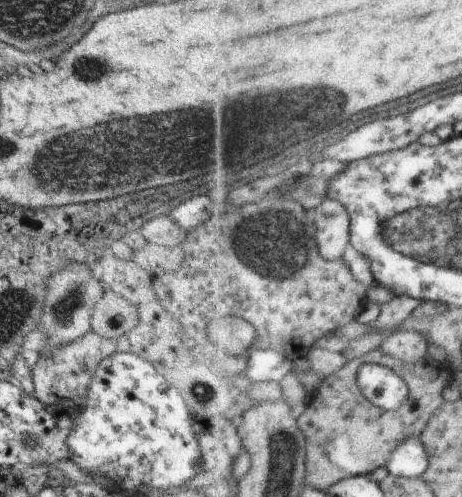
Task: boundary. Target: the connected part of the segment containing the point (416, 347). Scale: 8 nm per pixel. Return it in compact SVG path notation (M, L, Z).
M408 329L398 331L382 341L382 349L386 354L394 355L407 363L417 363L428 353L429 338L426 333L409 331Z

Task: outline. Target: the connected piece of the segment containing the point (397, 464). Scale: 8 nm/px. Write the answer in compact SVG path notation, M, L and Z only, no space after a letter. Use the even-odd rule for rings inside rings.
M424 435L409 437L398 446L394 458L391 458L389 472L397 477L424 477L432 464L432 456L428 454Z

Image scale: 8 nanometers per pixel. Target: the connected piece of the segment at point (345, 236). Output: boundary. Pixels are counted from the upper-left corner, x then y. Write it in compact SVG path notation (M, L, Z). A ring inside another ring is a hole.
M328 198L318 208L319 253L327 261L339 261L351 242L351 214L338 199Z

